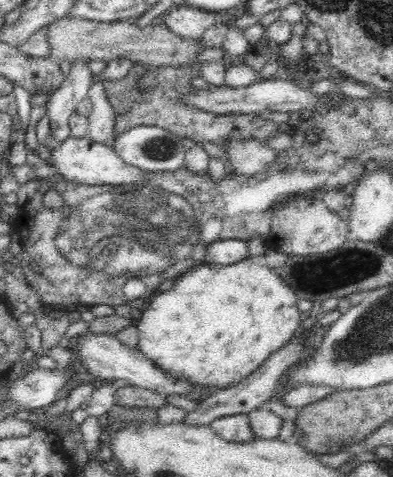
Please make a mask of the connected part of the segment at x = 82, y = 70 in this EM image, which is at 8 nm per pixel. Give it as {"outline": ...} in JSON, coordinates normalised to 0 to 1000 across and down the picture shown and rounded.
{"outline":[[[196,126],[165,161],[163,172],[137,193],[127,195],[117,216],[117,243],[127,279],[137,291],[158,298],[178,289],[178,241],[198,216],[221,203],[226,180],[237,174],[224,128]]]}

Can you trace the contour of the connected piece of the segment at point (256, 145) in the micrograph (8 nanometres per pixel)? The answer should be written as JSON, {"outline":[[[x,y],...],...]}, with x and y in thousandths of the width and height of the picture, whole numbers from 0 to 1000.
{"outline":[[[621,294],[606,302],[580,302],[570,317],[601,365],[639,371],[669,363],[705,329],[702,317],[669,306],[656,294]]]}

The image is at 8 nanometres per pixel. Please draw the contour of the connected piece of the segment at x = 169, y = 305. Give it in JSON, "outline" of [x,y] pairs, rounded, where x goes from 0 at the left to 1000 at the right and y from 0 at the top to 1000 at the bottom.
{"outline":[[[639,539],[621,541],[595,553],[562,556],[514,549],[504,558],[478,564],[445,585],[443,602],[417,612],[397,612],[382,621],[377,646],[364,652],[359,667],[349,671],[346,692],[354,700],[349,732],[372,751],[387,755],[397,769],[453,790],[489,801],[494,811],[519,811],[519,816],[575,816],[608,805],[628,792],[646,776],[654,776],[692,742],[700,742],[718,725],[725,725],[763,692],[766,673],[776,665],[756,642],[756,616],[751,608],[710,577],[692,560],[656,556],[641,549]]]}

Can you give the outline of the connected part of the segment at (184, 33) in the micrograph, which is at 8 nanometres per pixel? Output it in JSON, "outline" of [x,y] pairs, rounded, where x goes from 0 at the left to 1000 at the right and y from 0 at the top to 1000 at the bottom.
{"outline":[[[461,8],[433,29],[415,31],[415,50],[435,69],[468,82],[509,82],[511,75],[539,52],[565,44],[573,46],[578,29],[570,23],[560,27],[519,23],[491,15],[471,15]]]}

